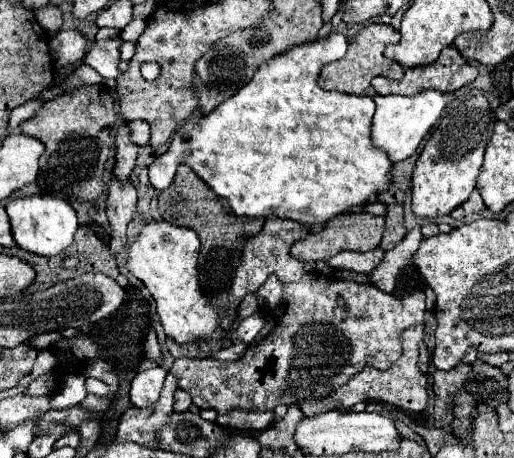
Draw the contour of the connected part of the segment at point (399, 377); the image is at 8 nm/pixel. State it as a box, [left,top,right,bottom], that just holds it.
[296,325,428,415]

